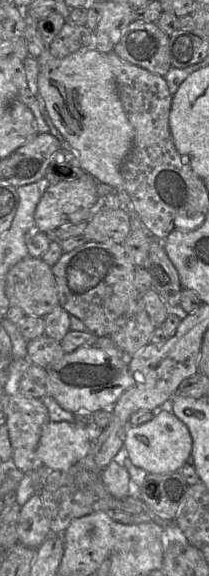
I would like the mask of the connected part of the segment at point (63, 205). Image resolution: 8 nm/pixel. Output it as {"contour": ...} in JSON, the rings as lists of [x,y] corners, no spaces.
{"contour":[[[88,173],[74,180],[49,185],[41,196],[35,210],[36,230],[52,234],[58,227],[90,218],[98,201],[97,181]]]}

